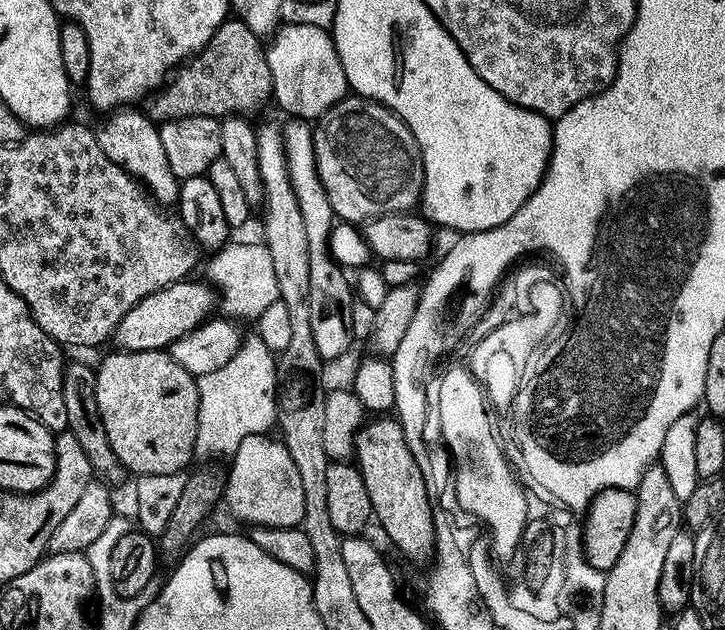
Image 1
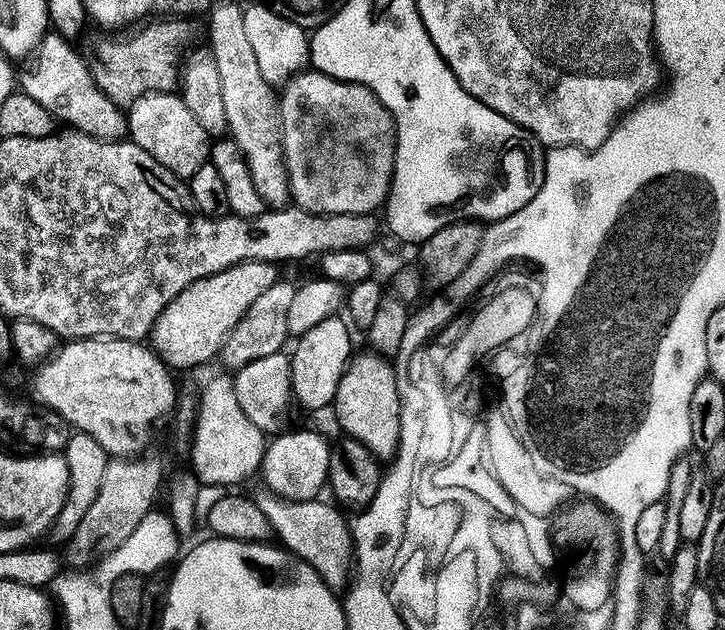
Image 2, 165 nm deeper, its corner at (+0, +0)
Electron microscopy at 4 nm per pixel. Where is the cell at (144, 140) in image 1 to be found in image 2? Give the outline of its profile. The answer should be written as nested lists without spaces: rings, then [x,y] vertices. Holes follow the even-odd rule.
[[[48,32],[34,53],[33,70],[21,69],[18,84],[21,91],[36,99],[50,114],[67,127],[90,134],[102,140],[118,140],[127,135],[127,115],[123,109],[110,102],[94,82],[88,63],[75,45],[61,38],[60,35]]]

